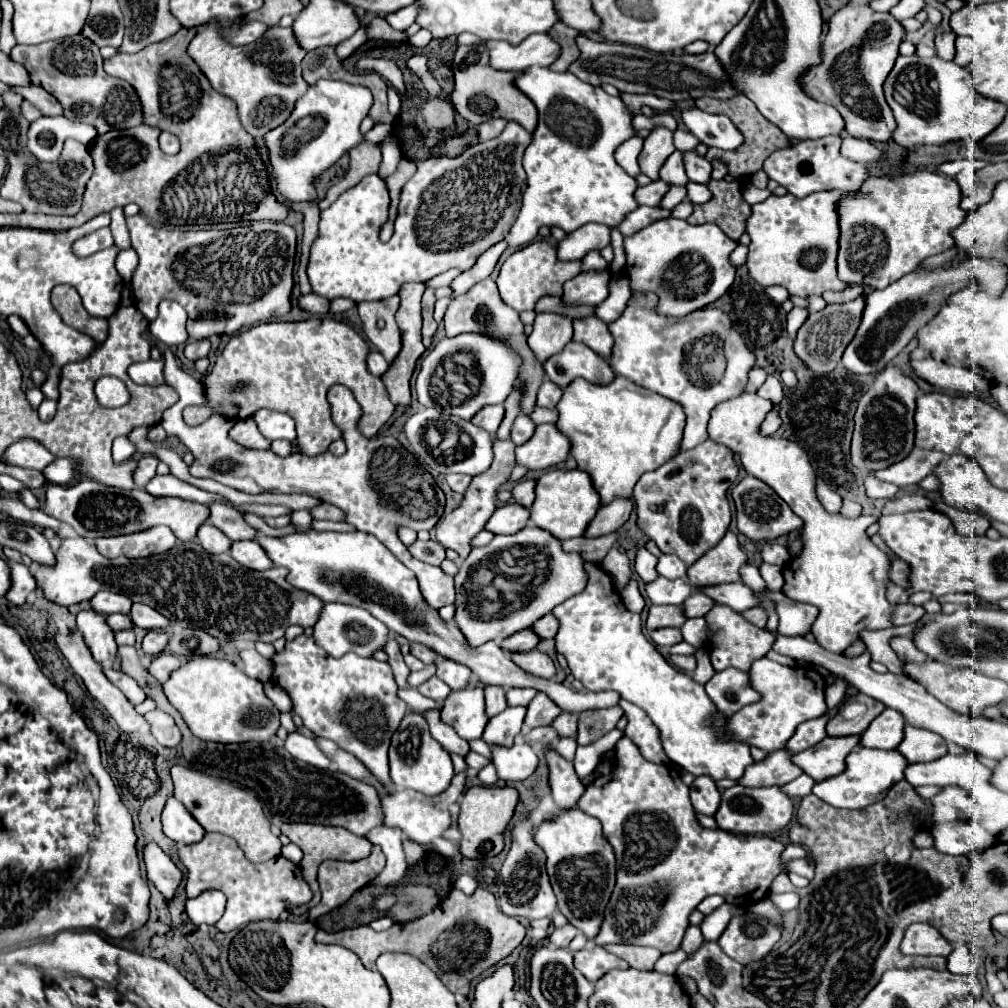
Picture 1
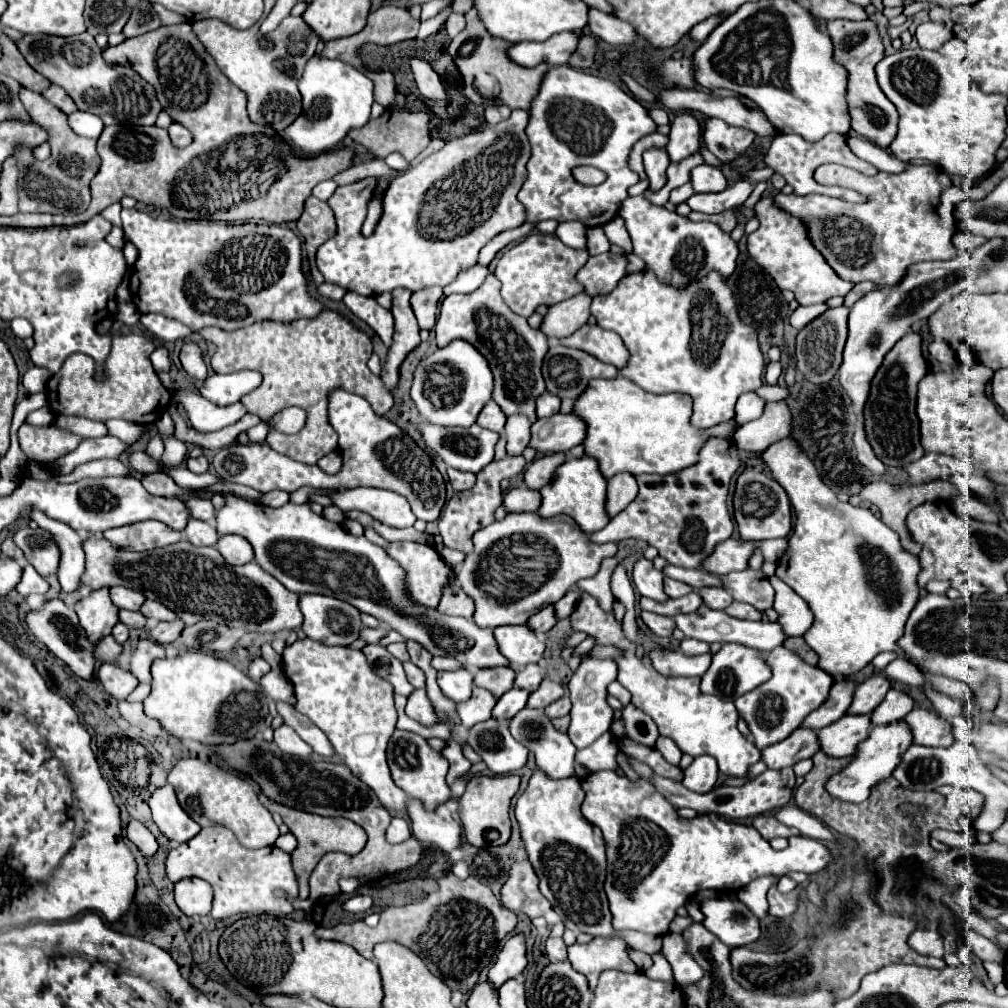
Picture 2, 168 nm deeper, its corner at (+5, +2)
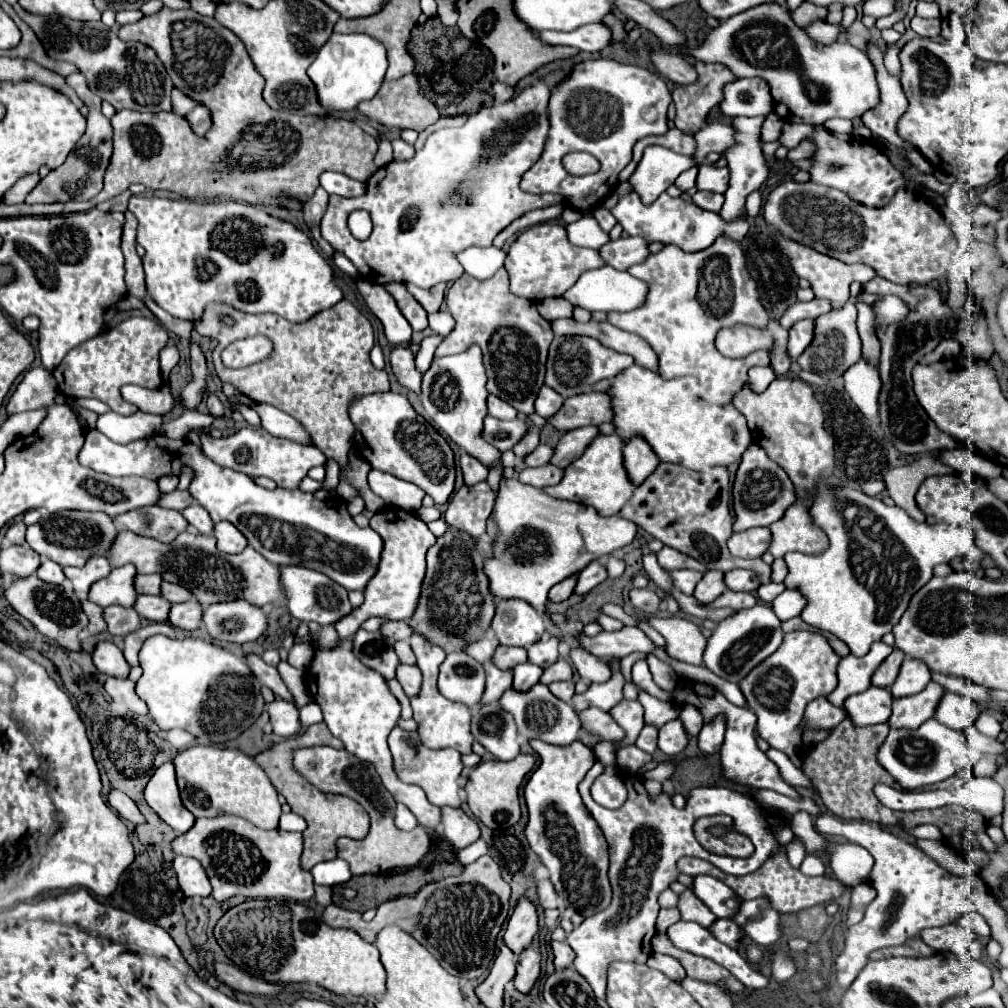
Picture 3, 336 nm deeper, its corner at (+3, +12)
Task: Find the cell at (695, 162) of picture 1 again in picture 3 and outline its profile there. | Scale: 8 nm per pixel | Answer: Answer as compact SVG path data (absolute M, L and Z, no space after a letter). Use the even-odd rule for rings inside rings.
M713 164L699 166L699 176L697 176L699 190L723 194L727 190L727 186L729 186L729 170L727 168L717 168Z

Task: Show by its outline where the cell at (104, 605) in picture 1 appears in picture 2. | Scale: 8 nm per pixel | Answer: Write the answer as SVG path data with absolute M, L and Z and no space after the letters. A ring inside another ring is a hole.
M115 586L111 588L111 600L119 606L119 608L127 608L127 610L139 610L145 602L145 594L139 590L131 590L127 586Z

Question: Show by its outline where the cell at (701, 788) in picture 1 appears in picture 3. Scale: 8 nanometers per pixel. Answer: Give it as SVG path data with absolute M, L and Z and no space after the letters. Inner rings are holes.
M717 718L711 724L705 724L699 732L697 738L697 746L703 754L717 754L723 742L723 732L725 732L725 722L723 718Z

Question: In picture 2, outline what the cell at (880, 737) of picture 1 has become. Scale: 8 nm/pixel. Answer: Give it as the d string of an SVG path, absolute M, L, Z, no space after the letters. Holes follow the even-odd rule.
M893 686L883 702L873 710L871 720L873 724L885 724L885 722L897 722L899 718L905 718L915 708L915 698L905 692L901 686Z

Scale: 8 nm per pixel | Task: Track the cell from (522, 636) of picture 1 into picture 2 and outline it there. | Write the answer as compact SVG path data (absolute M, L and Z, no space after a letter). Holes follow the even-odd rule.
M545 606L535 616L529 618L529 626L533 630L543 630L543 632L549 632L555 626L555 622L557 622L557 618L555 618L555 608L553 606Z

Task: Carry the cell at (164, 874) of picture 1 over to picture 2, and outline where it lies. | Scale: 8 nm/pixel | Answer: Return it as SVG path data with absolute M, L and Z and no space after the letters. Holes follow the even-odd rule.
M129 818L127 822L127 838L143 852L143 856L153 856L157 852L155 836L135 818Z

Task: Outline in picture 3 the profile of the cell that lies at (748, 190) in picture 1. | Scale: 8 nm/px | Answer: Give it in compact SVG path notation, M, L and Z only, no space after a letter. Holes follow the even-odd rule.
M697 190L695 194L693 194L693 202L699 206L699 208L703 208L703 210L711 210L711 212L719 212L721 210L721 206L723 206L723 196L721 194L711 194L711 192L701 192L701 190Z

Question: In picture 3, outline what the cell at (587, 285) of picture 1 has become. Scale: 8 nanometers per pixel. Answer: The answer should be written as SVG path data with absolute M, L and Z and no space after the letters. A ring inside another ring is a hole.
M631 236L609 240L599 252L605 264L615 270L627 270L629 266L639 264L649 256L647 242L643 238L631 238Z

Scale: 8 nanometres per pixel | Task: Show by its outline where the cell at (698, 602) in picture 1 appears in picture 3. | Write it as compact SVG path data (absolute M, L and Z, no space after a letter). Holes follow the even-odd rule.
M729 570L725 574L725 586L729 590L745 590L745 592L755 592L757 586L757 576L751 570Z

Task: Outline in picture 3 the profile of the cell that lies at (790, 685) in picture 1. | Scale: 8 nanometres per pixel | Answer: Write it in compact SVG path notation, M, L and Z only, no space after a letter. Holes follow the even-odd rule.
M791 632L785 634L783 644L777 648L777 652L771 654L767 660L763 660L757 668L753 668L749 676L745 676L739 684L747 700L747 706L757 714L759 736L767 740L771 748L785 752L798 768L802 767L799 758L799 746L801 746L799 724L803 720L805 706L817 696L827 696L835 690L837 686L835 672L839 660L841 658L831 650L831 646L821 634Z

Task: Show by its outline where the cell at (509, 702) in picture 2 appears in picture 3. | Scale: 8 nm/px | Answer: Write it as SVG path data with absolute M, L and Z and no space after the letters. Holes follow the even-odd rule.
M525 662L525 664L519 664L515 670L513 670L513 690L517 690L517 692L525 692L525 690L529 690L533 684L537 684L539 682L539 676L543 674L543 670L539 668L539 666L535 666L535 664L529 664L529 662Z

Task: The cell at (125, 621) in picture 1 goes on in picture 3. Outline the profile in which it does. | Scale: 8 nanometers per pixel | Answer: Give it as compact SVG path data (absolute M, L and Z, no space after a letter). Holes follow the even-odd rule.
M137 596L133 608L141 618L147 618L151 622L165 622L171 604L161 596Z

